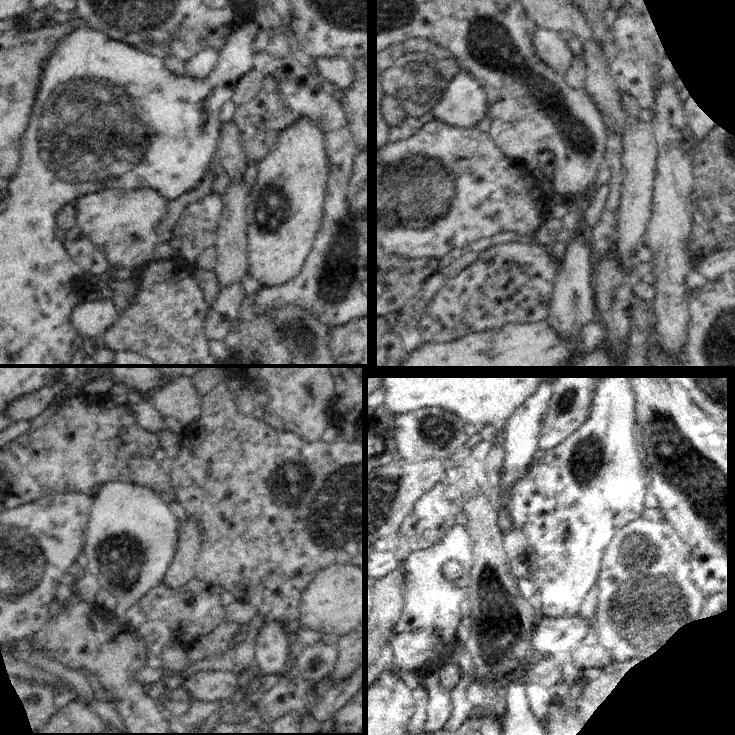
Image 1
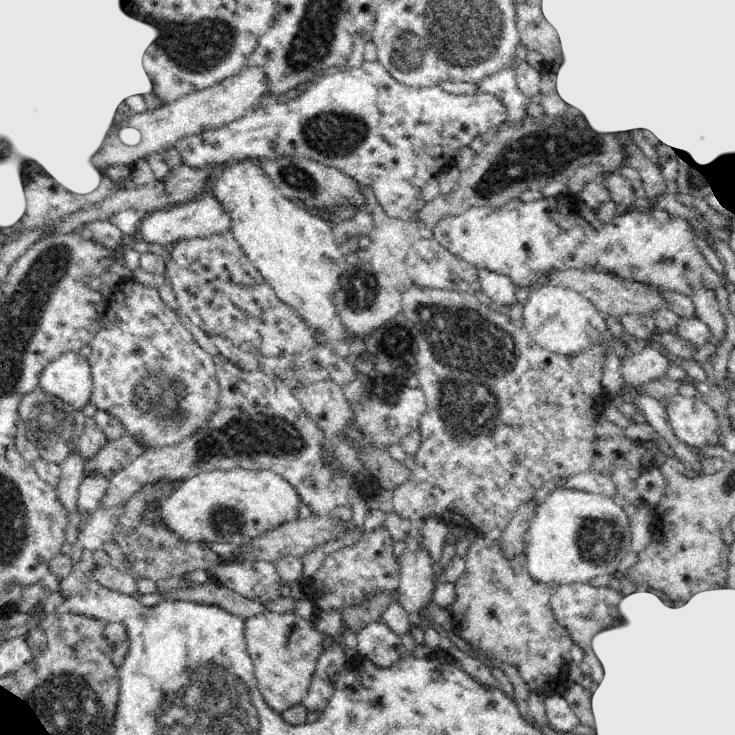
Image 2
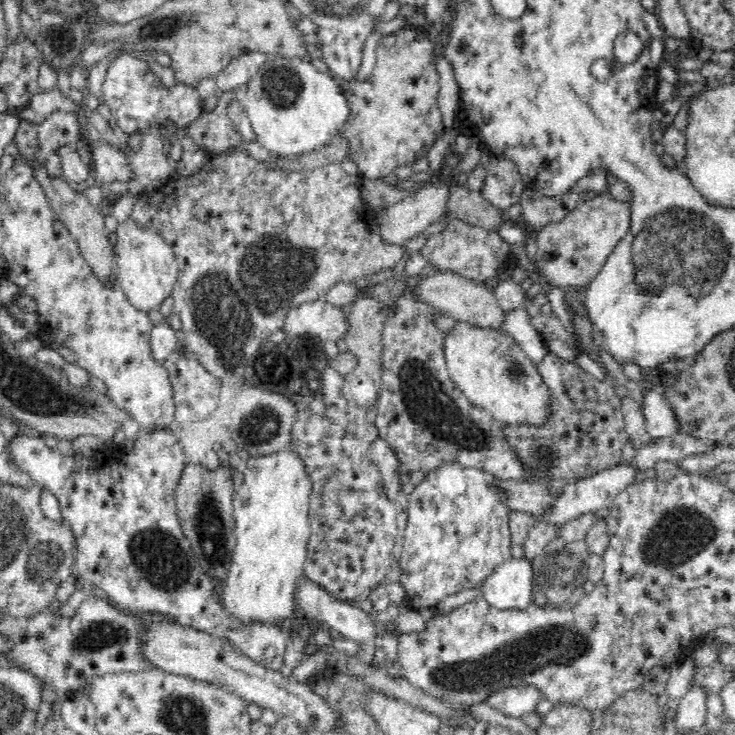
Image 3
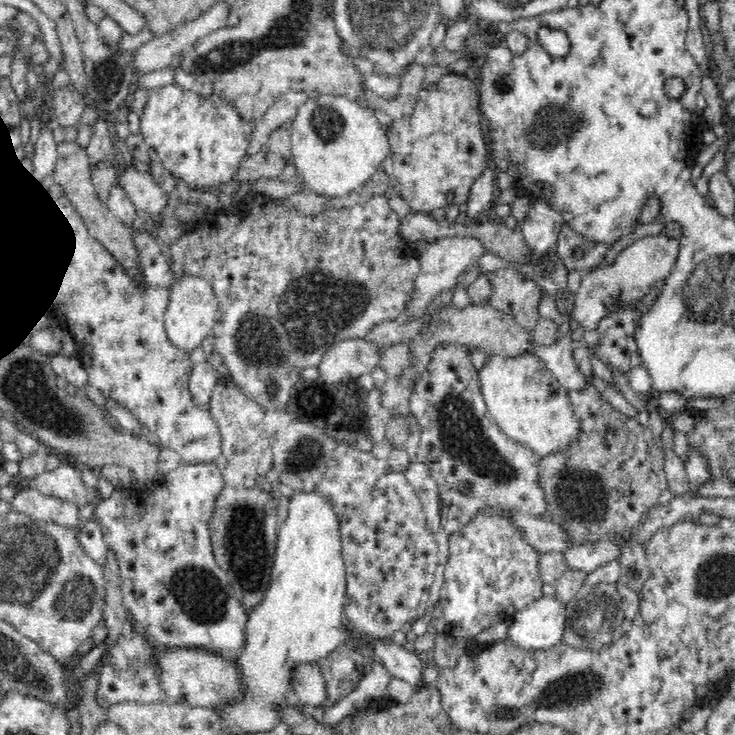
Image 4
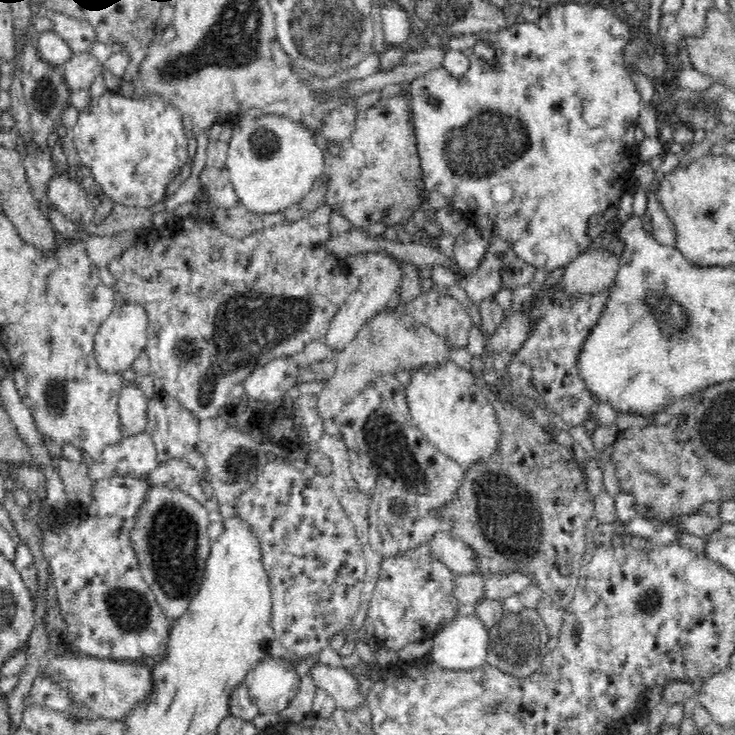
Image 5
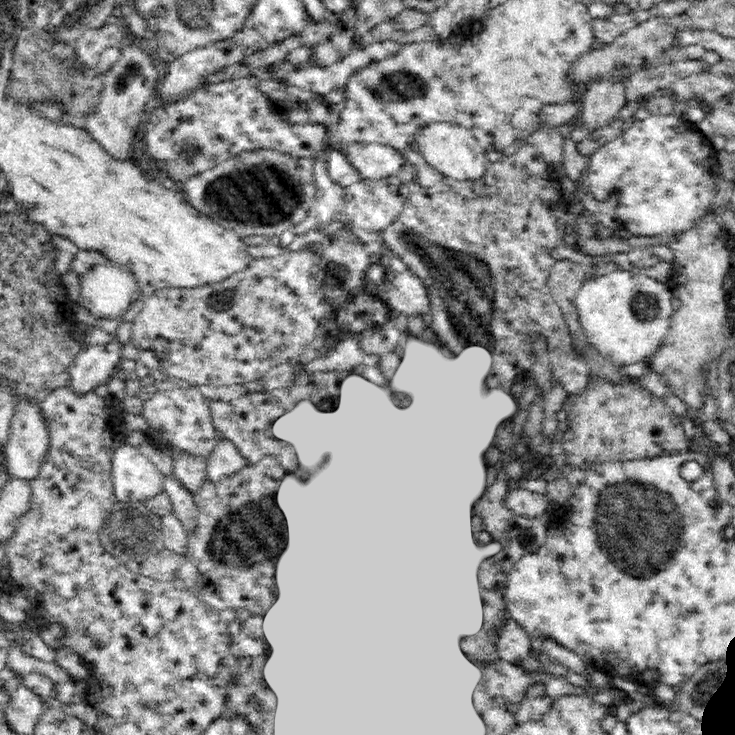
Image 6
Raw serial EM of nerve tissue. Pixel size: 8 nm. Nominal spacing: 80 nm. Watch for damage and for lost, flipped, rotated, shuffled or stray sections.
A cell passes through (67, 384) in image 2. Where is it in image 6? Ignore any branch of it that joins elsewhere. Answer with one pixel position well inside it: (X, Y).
(135, 479)

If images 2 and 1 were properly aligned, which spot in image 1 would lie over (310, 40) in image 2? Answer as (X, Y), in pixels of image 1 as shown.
(687, 463)

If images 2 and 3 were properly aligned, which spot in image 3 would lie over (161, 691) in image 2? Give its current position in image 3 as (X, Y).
(687, 308)

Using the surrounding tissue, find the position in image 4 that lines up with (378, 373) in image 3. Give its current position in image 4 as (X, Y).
(418, 409)

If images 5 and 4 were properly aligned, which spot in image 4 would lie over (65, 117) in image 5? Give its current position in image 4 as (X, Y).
(128, 106)

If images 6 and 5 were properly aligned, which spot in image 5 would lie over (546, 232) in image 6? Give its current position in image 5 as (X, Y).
(193, 249)

